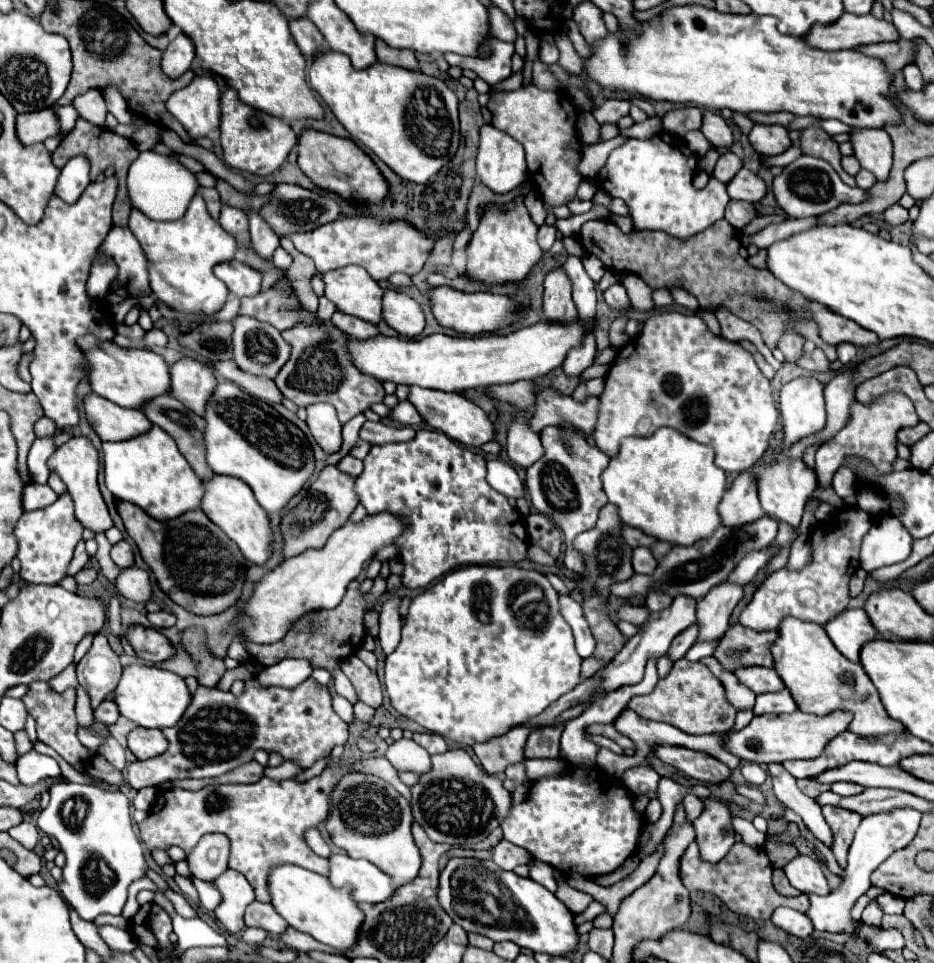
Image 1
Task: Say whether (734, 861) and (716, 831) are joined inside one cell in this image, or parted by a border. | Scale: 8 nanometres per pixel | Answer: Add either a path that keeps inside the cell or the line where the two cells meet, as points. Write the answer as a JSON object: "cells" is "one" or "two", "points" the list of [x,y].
{"cells":"two","points":[[695,842],[697,843],[700,857],[710,863],[721,861],[734,846],[735,842]]}

